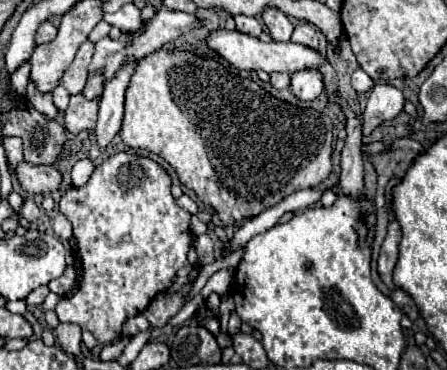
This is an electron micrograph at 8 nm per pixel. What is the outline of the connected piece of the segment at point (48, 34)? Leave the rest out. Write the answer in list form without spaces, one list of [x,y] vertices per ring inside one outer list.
[[[45,21],[39,29],[37,29],[37,35],[35,35],[35,43],[41,45],[41,43],[49,43],[53,41],[57,35],[57,27],[51,23],[51,21]]]

